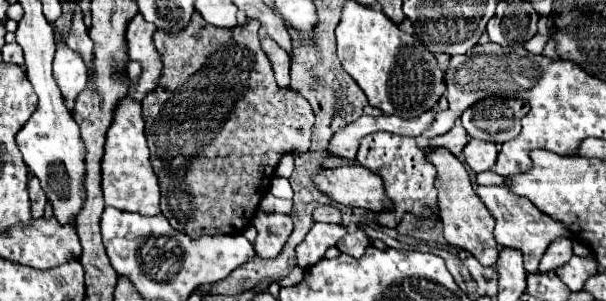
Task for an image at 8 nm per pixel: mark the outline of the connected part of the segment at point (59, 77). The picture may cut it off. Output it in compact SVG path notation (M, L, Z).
M55 33L56 51L53 60L53 78L69 106L75 104L79 92L87 86L87 68L83 68L83 60L75 56L75 52L59 40Z

